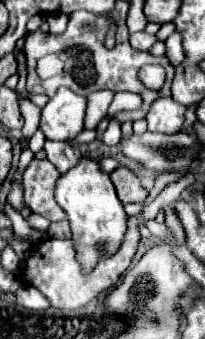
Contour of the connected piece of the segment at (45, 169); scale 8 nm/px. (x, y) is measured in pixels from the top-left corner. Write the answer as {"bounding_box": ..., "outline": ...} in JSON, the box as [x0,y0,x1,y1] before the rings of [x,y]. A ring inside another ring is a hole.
{"bounding_box":[24,159,66,221],"outline":[[[32,159],[24,171],[24,201],[32,213],[44,215],[50,221],[60,221],[66,213],[54,201],[54,185],[60,173],[48,159]]]}

